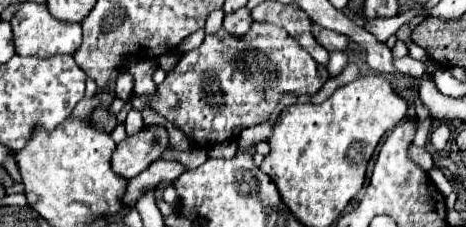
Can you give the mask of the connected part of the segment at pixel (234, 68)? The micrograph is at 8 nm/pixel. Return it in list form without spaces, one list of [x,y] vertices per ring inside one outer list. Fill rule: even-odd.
[[[254,21],[250,33],[244,37],[228,35],[224,29],[214,35],[206,35],[204,43],[198,49],[188,51],[180,57],[180,63],[166,75],[160,85],[156,85],[154,95],[134,95],[132,109],[142,111],[144,107],[150,107],[158,115],[172,121],[178,129],[182,129],[196,147],[210,147],[224,141],[234,141],[246,127],[264,123],[272,115],[284,93],[314,95],[322,85],[324,81],[320,79],[316,61],[288,33],[284,33],[284,29]],[[268,63],[276,65],[276,73],[270,73],[266,69]],[[258,83],[270,83],[270,87],[258,89]]]

